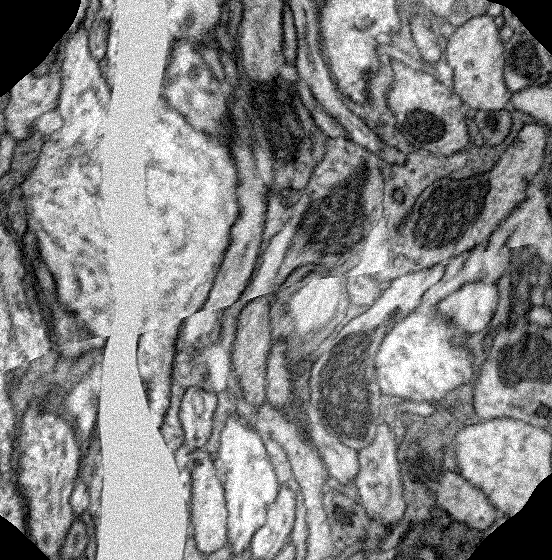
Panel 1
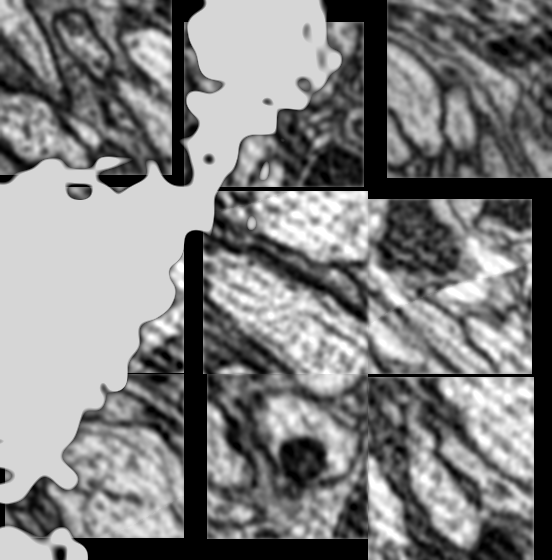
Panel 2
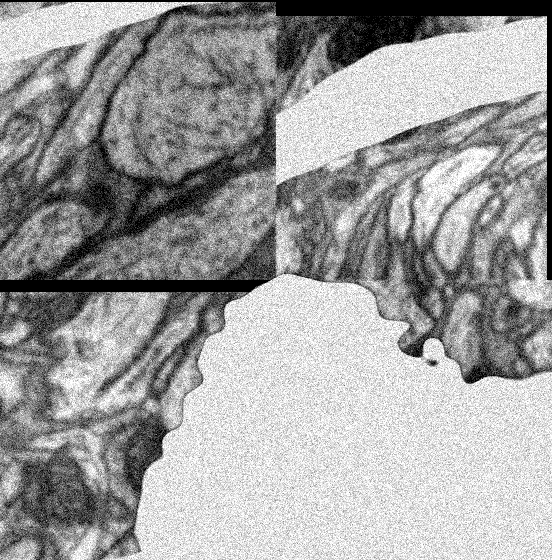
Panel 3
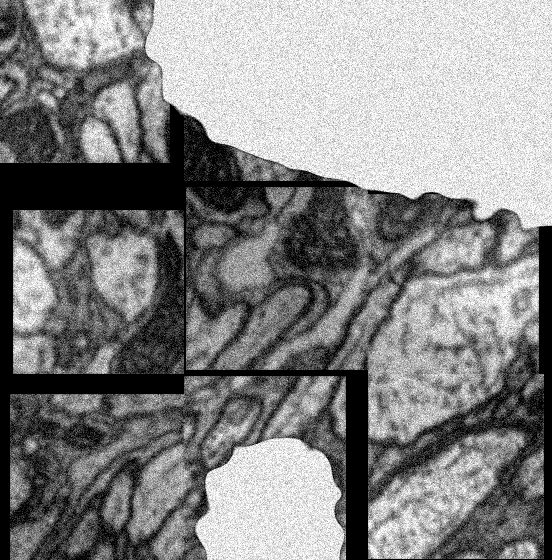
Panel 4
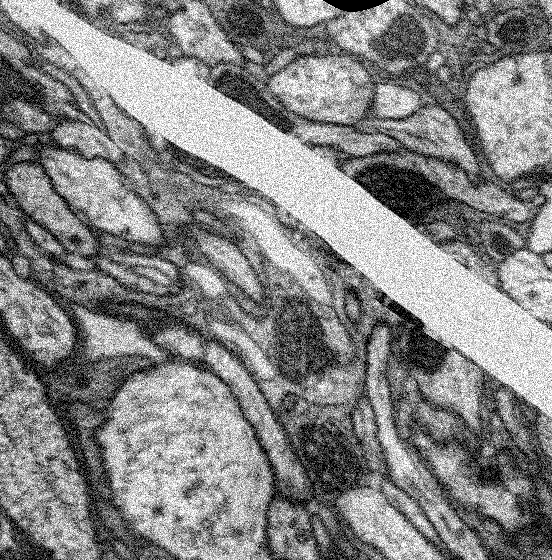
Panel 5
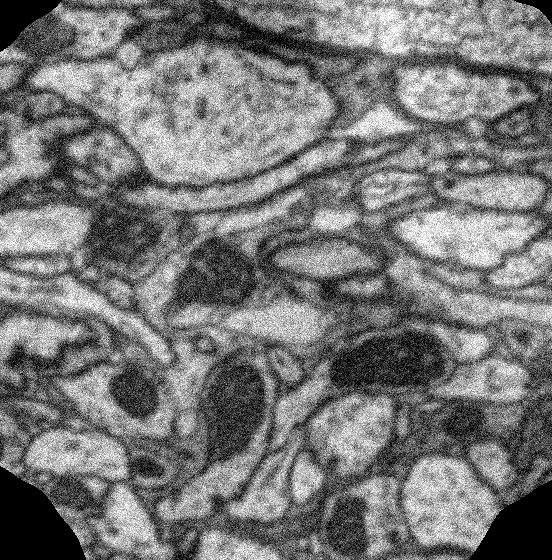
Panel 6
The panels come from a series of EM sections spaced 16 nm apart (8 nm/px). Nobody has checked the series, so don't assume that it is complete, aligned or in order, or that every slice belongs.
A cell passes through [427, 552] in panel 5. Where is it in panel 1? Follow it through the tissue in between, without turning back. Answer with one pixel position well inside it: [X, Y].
[260, 36]

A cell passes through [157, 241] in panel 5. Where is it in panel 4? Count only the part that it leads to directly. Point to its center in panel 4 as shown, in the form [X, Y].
[163, 483]

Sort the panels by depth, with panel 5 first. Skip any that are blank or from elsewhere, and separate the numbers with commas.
5, 6, 1, 3, 4, 2

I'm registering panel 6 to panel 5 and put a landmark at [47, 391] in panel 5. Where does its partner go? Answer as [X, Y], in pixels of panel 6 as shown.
[380, 56]

